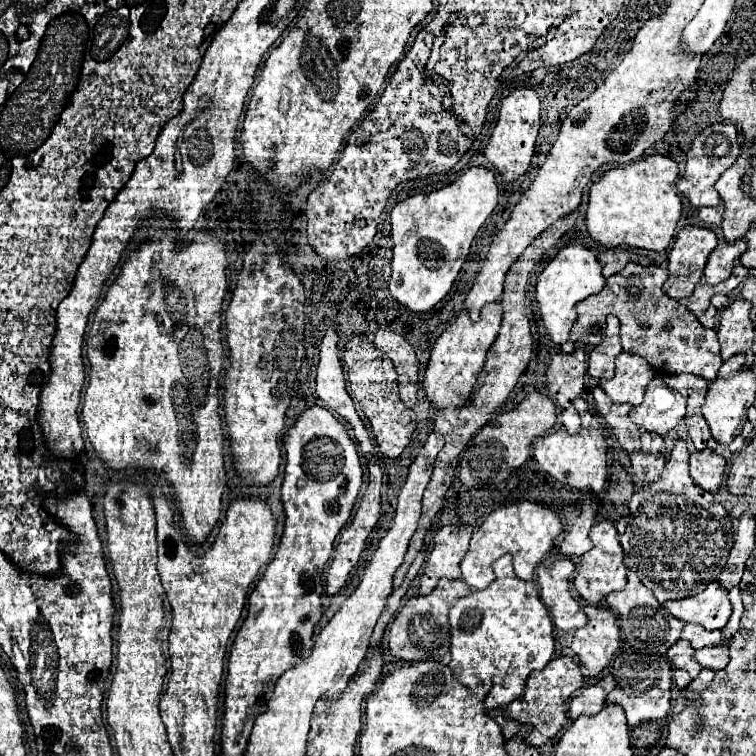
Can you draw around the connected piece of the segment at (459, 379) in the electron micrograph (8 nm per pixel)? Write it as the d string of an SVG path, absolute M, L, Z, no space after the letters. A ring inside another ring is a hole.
M491 303L481 309L479 321L469 321L467 313L461 311L457 321L447 327L441 337L435 341L427 369L423 379L425 399L435 411L443 411L447 407L465 407L469 405L469 395L473 395L473 387L477 385L477 375L483 371L485 353L495 341L501 325L501 305Z

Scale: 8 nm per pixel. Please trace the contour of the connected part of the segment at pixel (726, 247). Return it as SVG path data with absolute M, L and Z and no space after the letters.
M745 241L737 243L719 243L707 259L707 267L703 273L703 281L709 285L717 285L731 275L733 265L739 261L739 255L745 251Z

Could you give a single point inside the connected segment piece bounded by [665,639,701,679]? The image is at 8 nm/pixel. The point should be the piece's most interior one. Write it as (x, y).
(680, 656)

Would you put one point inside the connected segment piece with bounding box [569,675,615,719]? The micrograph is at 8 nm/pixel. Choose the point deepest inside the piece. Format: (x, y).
(590, 701)

